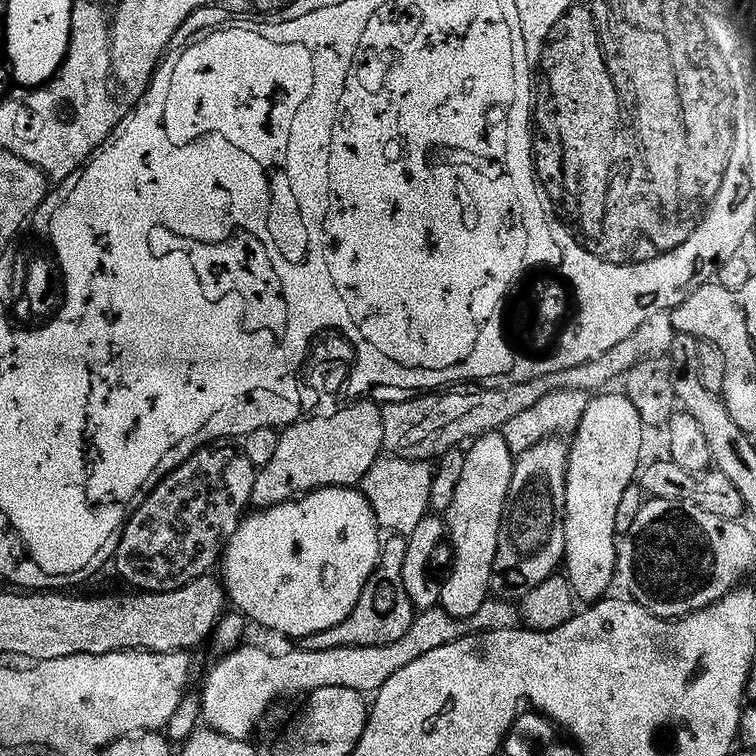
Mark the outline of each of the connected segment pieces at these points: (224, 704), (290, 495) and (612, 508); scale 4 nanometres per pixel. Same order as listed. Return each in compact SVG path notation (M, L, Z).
M440 610L435 613L436 620L424 620L417 618L406 630L403 638L398 638L398 642L390 642L392 648L386 646L366 646L365 648L334 648L332 650L314 650L316 656L294 656L292 653L285 657L274 657L264 654L262 651L244 652L241 647L235 652L229 652L208 672L208 677L204 680L204 692L202 691L202 716L207 727L222 735L232 739L249 739L252 731L260 724L260 719L268 712L268 707L275 700L280 700L283 696L292 696L295 692L311 694L326 686L346 686L350 690L358 690L365 694L375 694L380 691L382 685L390 682L398 670L406 670L410 662L418 662L430 650L438 650L438 646L446 646L450 642L460 640L463 636L469 635L470 624L467 620L455 620L450 614Z
M361 400L359 404L348 404L341 412L333 416L313 415L311 418L299 419L295 424L285 427L279 433L280 441L274 458L256 473L252 504L257 509L265 509L293 501L319 488L342 487L353 488L364 481L368 471L381 459L384 452L384 435L382 434L381 405L372 400Z
M608 394L588 401L586 414L582 414L582 422L570 440L566 474L563 567L568 568L566 577L575 599L585 600L583 603L588 606L605 599L609 595L608 587L617 579L617 509L622 494L641 471L640 451L646 435L642 418L638 418L638 410L634 410L634 402L628 396L604 395Z

